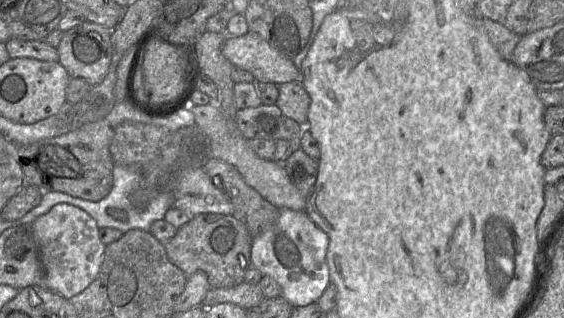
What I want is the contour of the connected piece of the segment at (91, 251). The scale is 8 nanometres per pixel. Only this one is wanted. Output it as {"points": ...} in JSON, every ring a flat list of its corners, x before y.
{"points":[[58,203,47,213,37,217,31,225,38,246,40,260,45,270,44,287,68,300,81,293,99,273,106,246,100,240,99,227,95,219,79,207,68,203]]}

